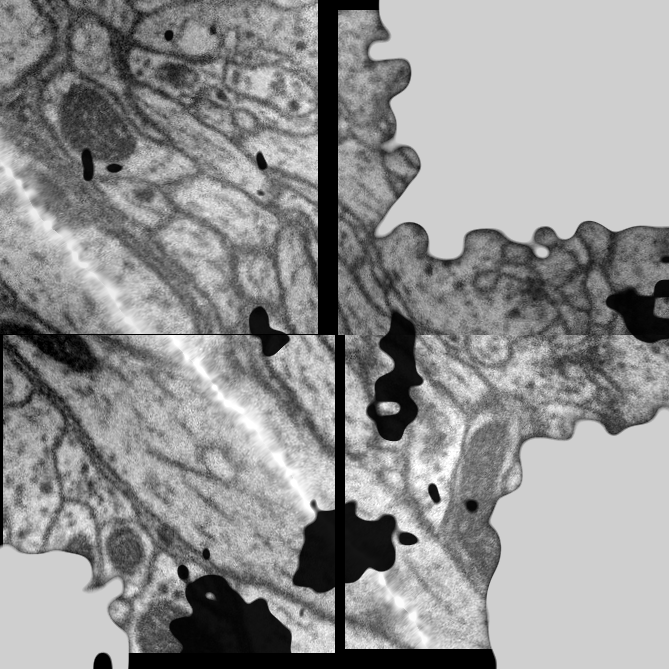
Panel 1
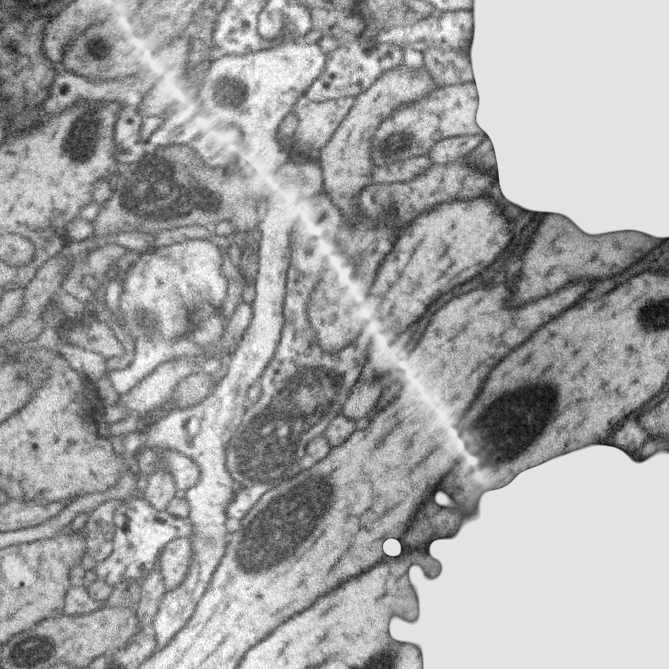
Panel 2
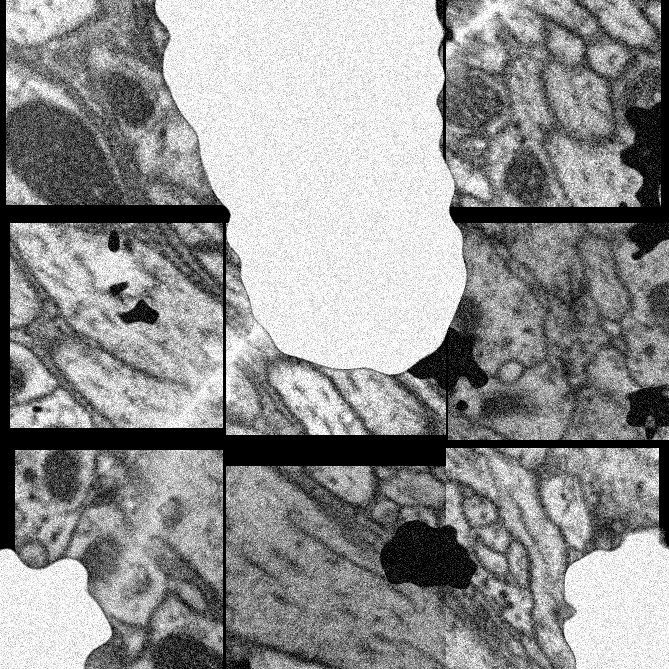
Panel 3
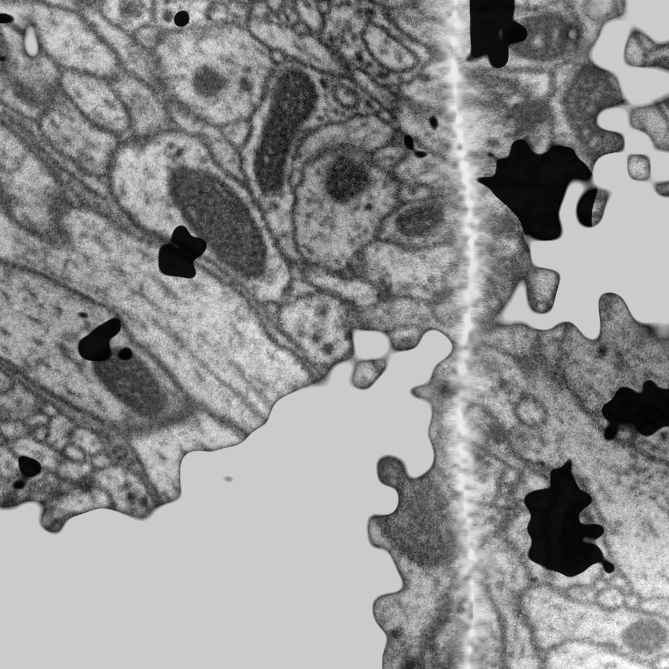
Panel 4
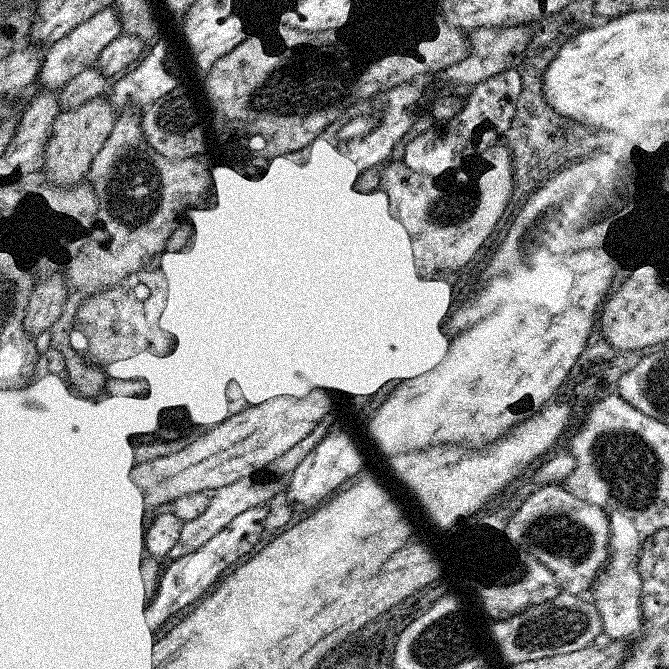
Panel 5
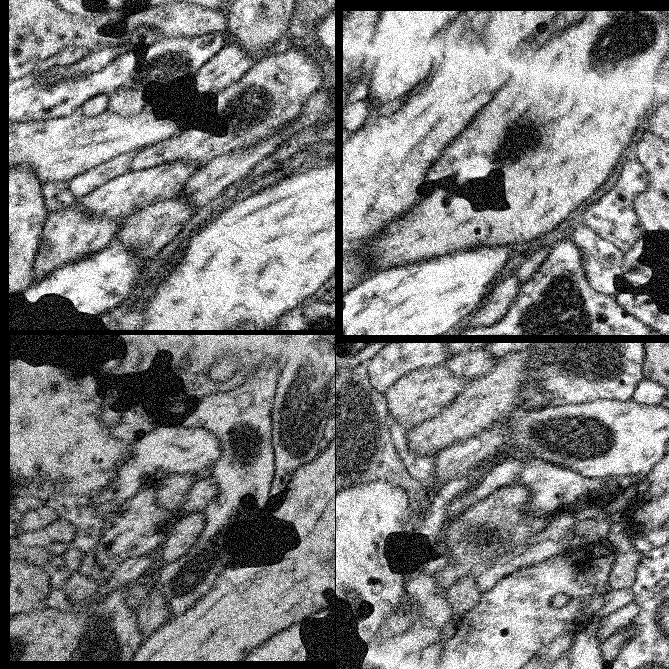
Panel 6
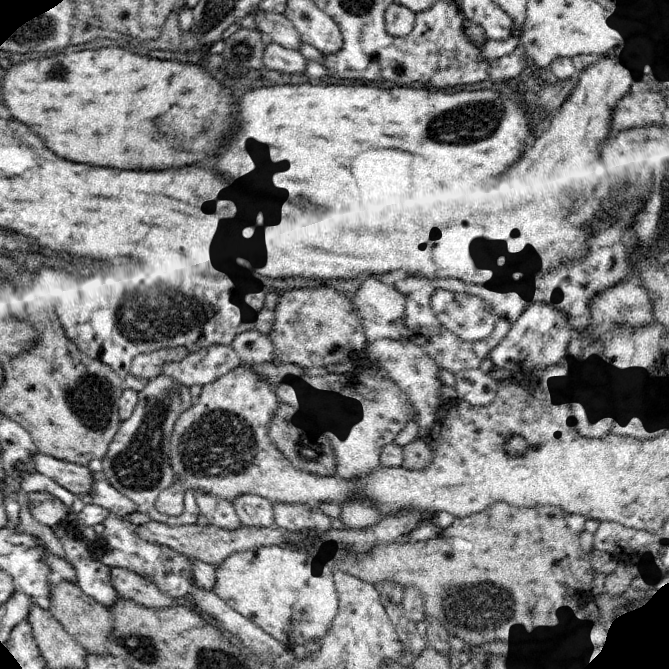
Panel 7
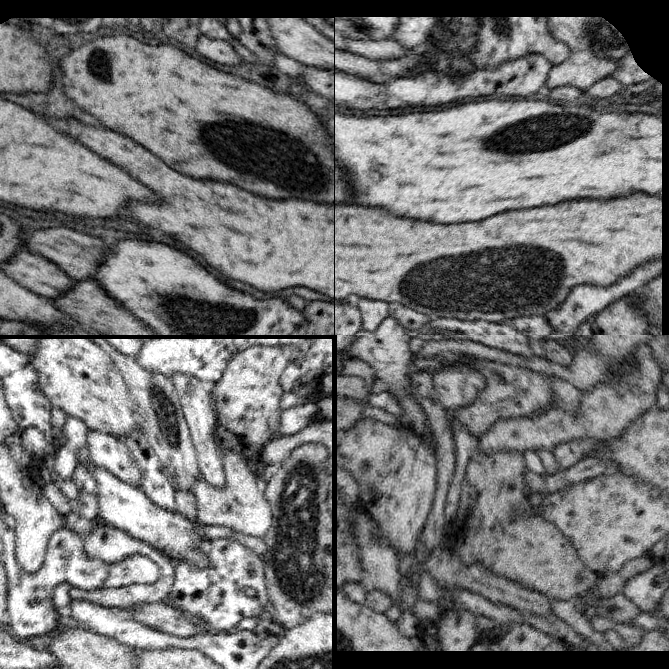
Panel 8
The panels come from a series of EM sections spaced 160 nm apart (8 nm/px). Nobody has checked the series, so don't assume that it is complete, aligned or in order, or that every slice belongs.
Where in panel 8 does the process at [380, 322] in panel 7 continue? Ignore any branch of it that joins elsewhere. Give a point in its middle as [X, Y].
[373, 311]

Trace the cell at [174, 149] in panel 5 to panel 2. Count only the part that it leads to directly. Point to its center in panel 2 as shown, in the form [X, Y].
[259, 90]

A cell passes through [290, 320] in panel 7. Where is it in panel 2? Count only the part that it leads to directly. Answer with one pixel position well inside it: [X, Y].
[363, 400]

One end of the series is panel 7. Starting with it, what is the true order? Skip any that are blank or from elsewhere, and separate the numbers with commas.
7, 4, 8, 2, 6, 1, 3, 5

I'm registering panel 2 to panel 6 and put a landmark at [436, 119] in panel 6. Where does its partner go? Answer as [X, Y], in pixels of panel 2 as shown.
[420, 430]

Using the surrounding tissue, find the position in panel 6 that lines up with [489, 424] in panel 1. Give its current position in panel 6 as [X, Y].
[251, 430]

